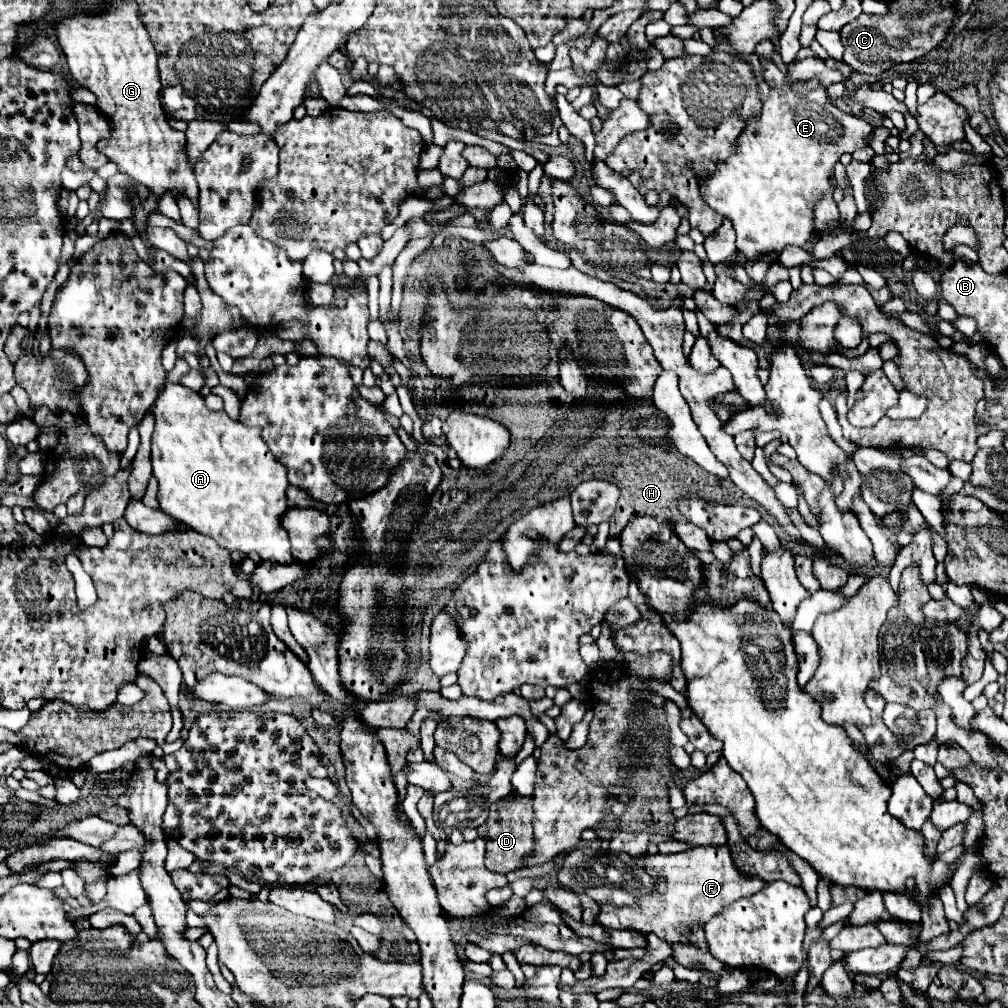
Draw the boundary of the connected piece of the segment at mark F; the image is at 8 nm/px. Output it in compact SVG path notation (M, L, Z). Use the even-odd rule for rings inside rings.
M692 846L678 854L654 854L644 856L644 868L652 878L664 874L668 878L668 890L664 896L652 892L640 898L632 906L600 904L598 922L608 928L634 928L642 932L654 932L666 942L686 942L690 928L696 924L706 924L722 908L736 902L740 896L756 894L764 888L766 880L760 876L750 876L738 870L728 846Z

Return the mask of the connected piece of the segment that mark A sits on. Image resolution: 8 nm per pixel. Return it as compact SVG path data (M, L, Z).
M172 382L164 386L152 406L152 412L156 414L156 426L152 434L152 472L158 478L160 508L166 514L182 520L188 528L214 538L230 552L254 552L262 560L274 560L282 564L296 562L288 546L288 532L282 528L282 518L288 512L288 470L270 452L262 438L262 430L244 426L238 420L230 420L224 410L208 410L204 398L198 392L188 394L186 386Z

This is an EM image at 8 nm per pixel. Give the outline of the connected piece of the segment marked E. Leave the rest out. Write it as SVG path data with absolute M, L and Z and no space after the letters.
M810 56L800 62L790 64L790 76L788 84L790 86L796 78L806 80L806 78L818 78L820 87L806 96L792 96L792 94L778 94L772 92L768 102L762 104L762 114L758 120L752 120L748 124L748 130L740 136L740 152L728 158L726 162L716 166L716 172L702 178L702 198L708 202L710 208L716 208L716 212L728 216L734 224L736 230L736 248L746 256L746 258L762 258L762 256L780 256L782 248L788 244L794 246L808 246L816 242L818 232L814 226L814 216L812 208L808 208L810 198L812 200L822 200L826 190L830 188L830 178L832 178L832 168L840 160L842 154L846 152L856 152L862 148L868 148L868 138L874 132L874 128L864 122L858 116L846 114L840 108L832 106L824 91L828 86L836 82L845 80L840 70L828 68L822 58Z

